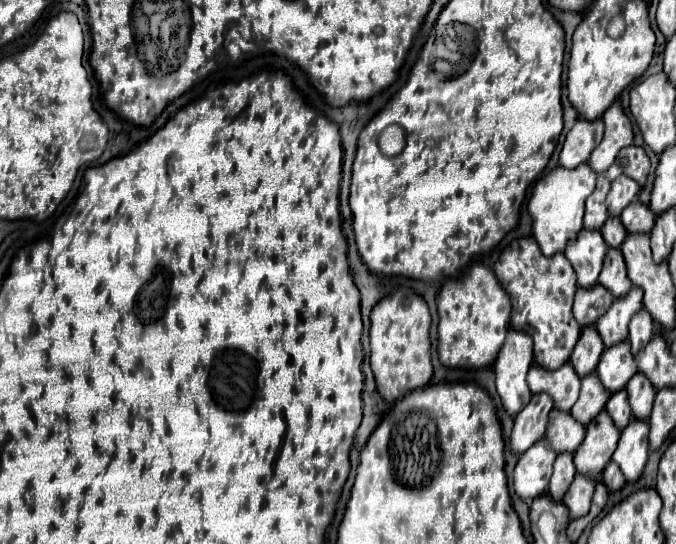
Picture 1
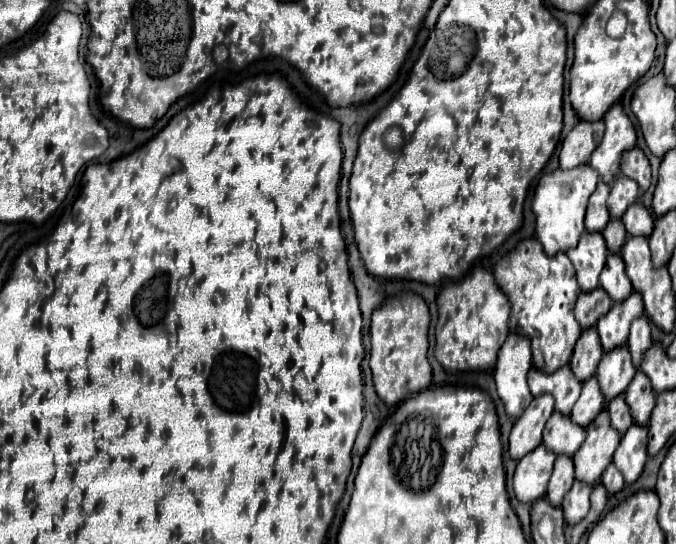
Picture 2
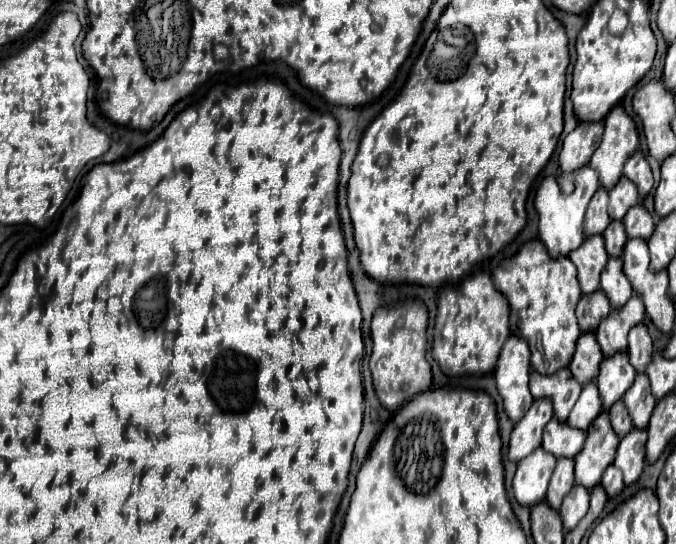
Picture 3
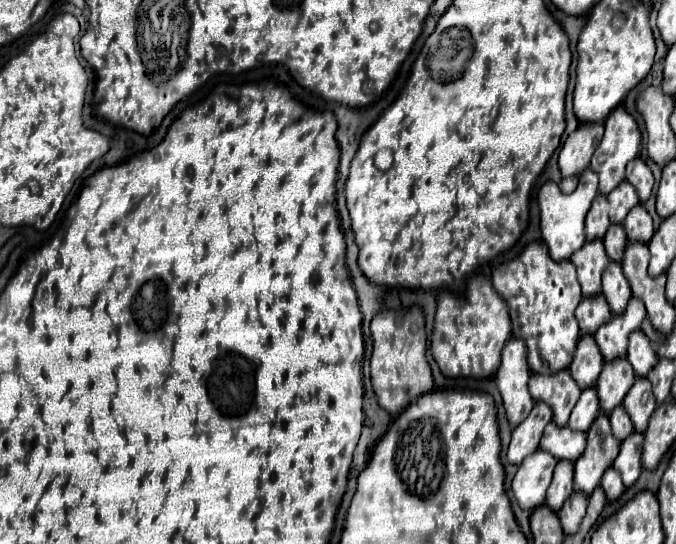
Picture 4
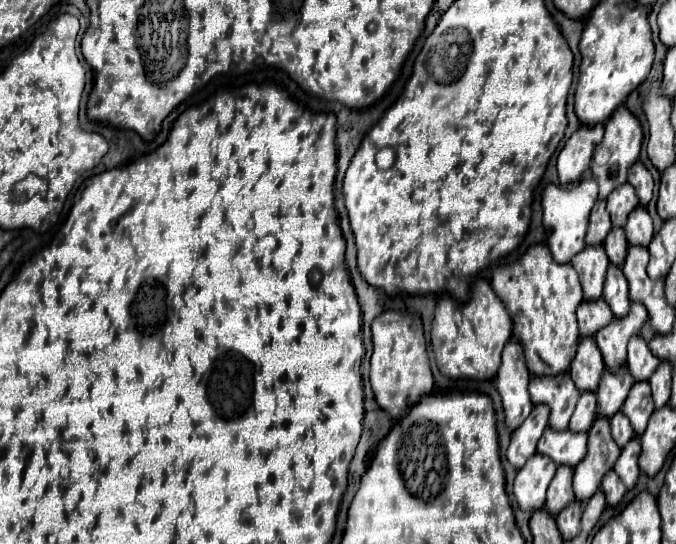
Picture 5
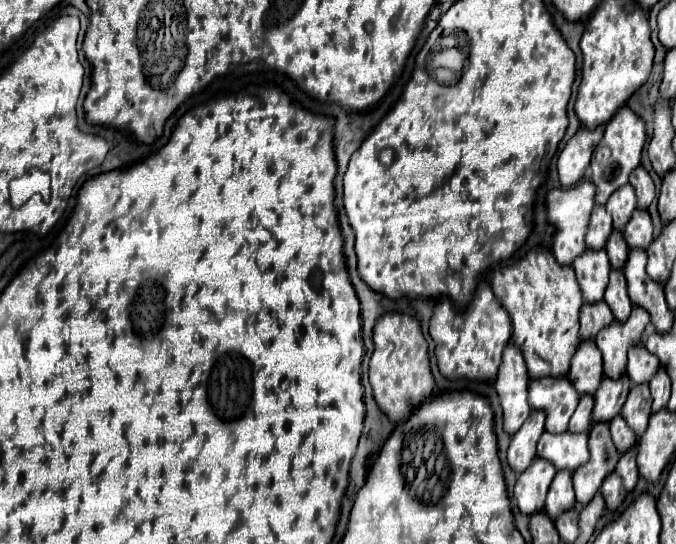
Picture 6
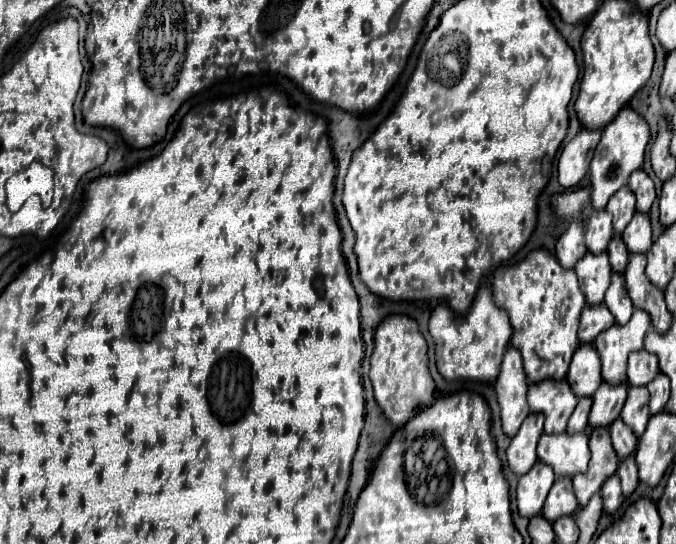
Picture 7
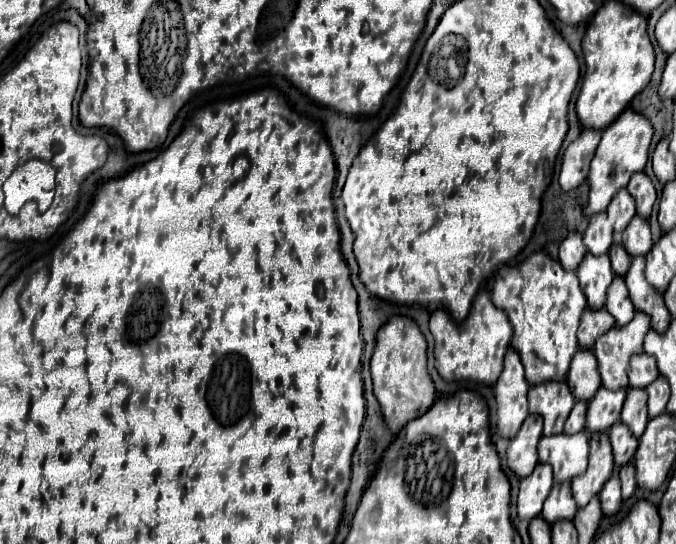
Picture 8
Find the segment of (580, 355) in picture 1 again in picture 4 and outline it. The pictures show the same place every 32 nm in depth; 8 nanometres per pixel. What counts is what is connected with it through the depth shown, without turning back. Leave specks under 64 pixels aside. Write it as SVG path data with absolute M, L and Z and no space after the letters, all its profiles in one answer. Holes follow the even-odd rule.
M582 336L576 346L574 360L570 364L572 378L578 382L578 386L580 388L594 386L602 364L604 364L604 358L602 358L602 352L600 352L594 336Z

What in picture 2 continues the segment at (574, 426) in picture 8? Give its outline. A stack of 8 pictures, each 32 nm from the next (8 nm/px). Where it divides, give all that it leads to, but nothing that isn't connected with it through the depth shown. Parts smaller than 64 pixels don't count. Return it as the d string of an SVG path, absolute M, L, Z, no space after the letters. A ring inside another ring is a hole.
M596 376L588 378L582 382L582 394L578 398L578 402L574 404L572 412L570 412L570 418L580 424L580 426L588 426L602 410L604 410L604 394L600 390L600 384L596 380Z

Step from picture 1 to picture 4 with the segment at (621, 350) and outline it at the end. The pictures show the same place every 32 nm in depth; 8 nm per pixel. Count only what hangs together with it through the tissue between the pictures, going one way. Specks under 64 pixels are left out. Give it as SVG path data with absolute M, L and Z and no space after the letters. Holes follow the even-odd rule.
M626 358L604 362L600 378L596 382L600 408L604 414L610 414L616 404L622 404L628 388L634 384L634 378L634 370Z

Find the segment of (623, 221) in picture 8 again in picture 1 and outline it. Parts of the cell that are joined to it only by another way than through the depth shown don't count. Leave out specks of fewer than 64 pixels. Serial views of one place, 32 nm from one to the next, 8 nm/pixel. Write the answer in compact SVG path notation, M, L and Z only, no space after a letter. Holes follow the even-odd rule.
M620 174L618 178L614 178L608 198L606 198L610 216L620 216L620 212L638 196L638 192L640 192L638 182L628 178L626 174Z

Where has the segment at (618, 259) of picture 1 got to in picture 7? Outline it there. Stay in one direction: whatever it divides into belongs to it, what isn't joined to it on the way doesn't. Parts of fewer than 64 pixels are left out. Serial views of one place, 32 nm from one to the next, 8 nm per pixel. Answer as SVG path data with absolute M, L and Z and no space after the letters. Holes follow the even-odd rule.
M620 272L612 274L612 282L606 290L606 298L604 298L606 306L612 310L614 318L618 324L626 324L632 316L634 304L626 292L626 284L624 284L624 276Z

